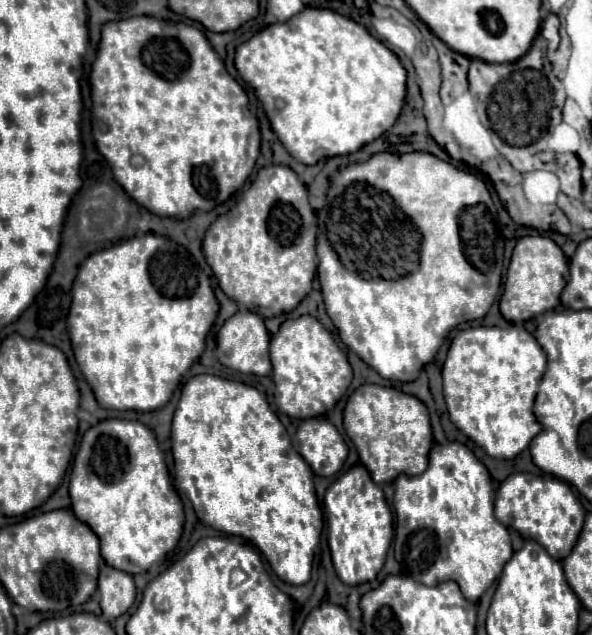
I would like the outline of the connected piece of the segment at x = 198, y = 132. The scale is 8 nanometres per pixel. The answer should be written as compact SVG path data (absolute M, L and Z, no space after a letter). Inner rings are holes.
M151 16L107 22L101 30L89 82L97 150L113 166L115 180L125 192L151 214L185 220L197 210L209 212L239 190L253 172L261 144L257 118L249 110L247 94L229 76L201 30L187 24L159 22ZM135 156L143 158L141 166L135 166Z

